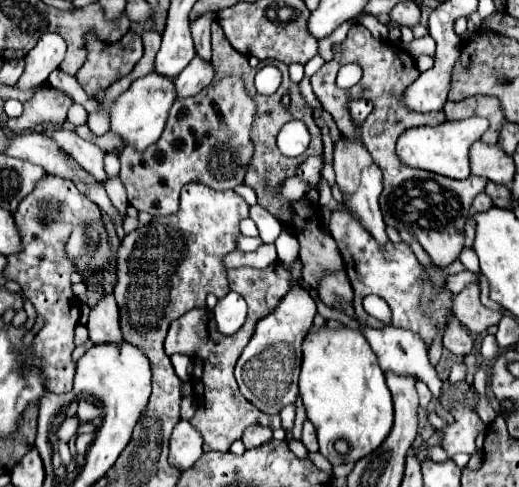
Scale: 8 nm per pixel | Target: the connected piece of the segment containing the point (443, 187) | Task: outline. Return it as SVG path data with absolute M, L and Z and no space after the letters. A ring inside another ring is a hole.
M357 23L349 29L347 39L343 41L343 53L333 57L331 61L327 61L311 77L311 85L313 85L315 95L321 101L323 109L329 111L331 117L335 119L339 131L347 137L361 139L367 145L373 161L381 167L385 189L383 189L379 201L381 201L381 211L383 211L385 223L395 229L407 229L407 231L417 233L419 243L431 255L431 259L439 267L447 267L459 257L459 253L465 247L465 221L469 217L471 203L479 193L485 191L487 183L483 177L475 177L475 175L471 175L463 181L449 179L449 177L443 177L443 175L437 175L431 171L407 167L399 161L399 157L395 153L395 143L405 129L411 129L415 125L429 125L429 123L437 125L437 123L443 123L443 119L445 119L443 111L415 113L403 105L403 91L417 77L419 77L419 69L415 65L415 59L405 49L395 47L391 41L373 39L373 35L363 25ZM345 63L357 63L363 67L361 81L347 91L343 91L335 85L337 71ZM351 97L373 101L373 111L369 113L369 117L365 119L365 123L361 127L353 125L351 115L347 111L347 101Z

